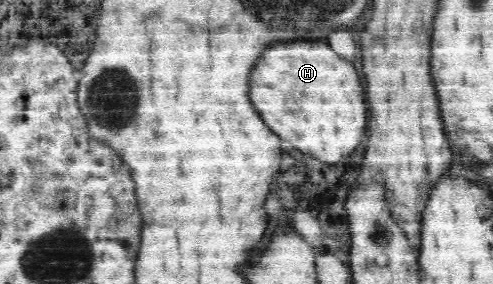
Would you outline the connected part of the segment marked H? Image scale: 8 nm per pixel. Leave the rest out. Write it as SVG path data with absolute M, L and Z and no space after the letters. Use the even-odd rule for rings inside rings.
M325 43L277 45L277 49L269 49L269 53L265 53L265 61L261 61L261 65L257 65L257 73L253 73L253 101L257 101L257 109L261 109L261 117L269 121L269 129L273 129L273 133L289 141L299 151L311 153L315 159L325 163L339 163L343 157L351 155L367 131L365 91L355 67L333 53Z

